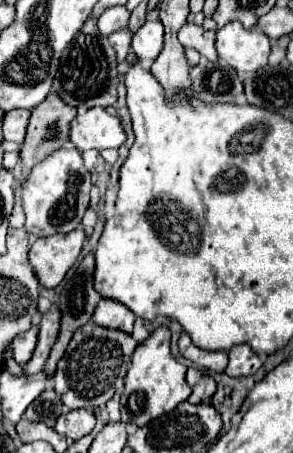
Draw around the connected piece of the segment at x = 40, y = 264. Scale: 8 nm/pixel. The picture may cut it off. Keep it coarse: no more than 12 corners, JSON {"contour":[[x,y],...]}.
{"contour":[[85,234],[37,238],[29,264],[55,288],[75,264]]}

